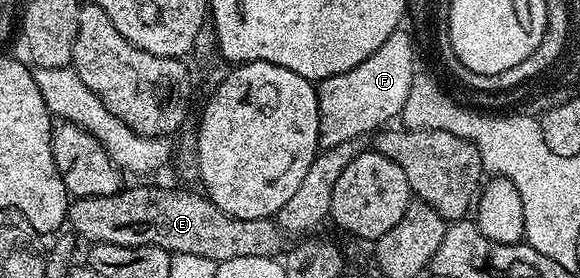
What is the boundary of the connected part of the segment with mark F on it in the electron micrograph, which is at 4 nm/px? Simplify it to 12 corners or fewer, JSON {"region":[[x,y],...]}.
{"region":[[390,34],[358,66],[319,81],[321,149],[403,113],[413,37]]}

